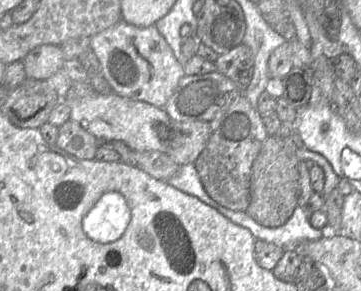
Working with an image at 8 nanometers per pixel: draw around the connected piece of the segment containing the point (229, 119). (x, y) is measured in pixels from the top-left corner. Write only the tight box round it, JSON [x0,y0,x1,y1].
[194,95,268,211]

